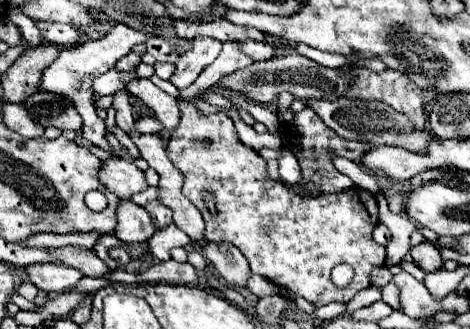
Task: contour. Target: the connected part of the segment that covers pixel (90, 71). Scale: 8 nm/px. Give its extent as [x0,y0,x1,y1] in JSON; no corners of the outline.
[40,25,148,157]

